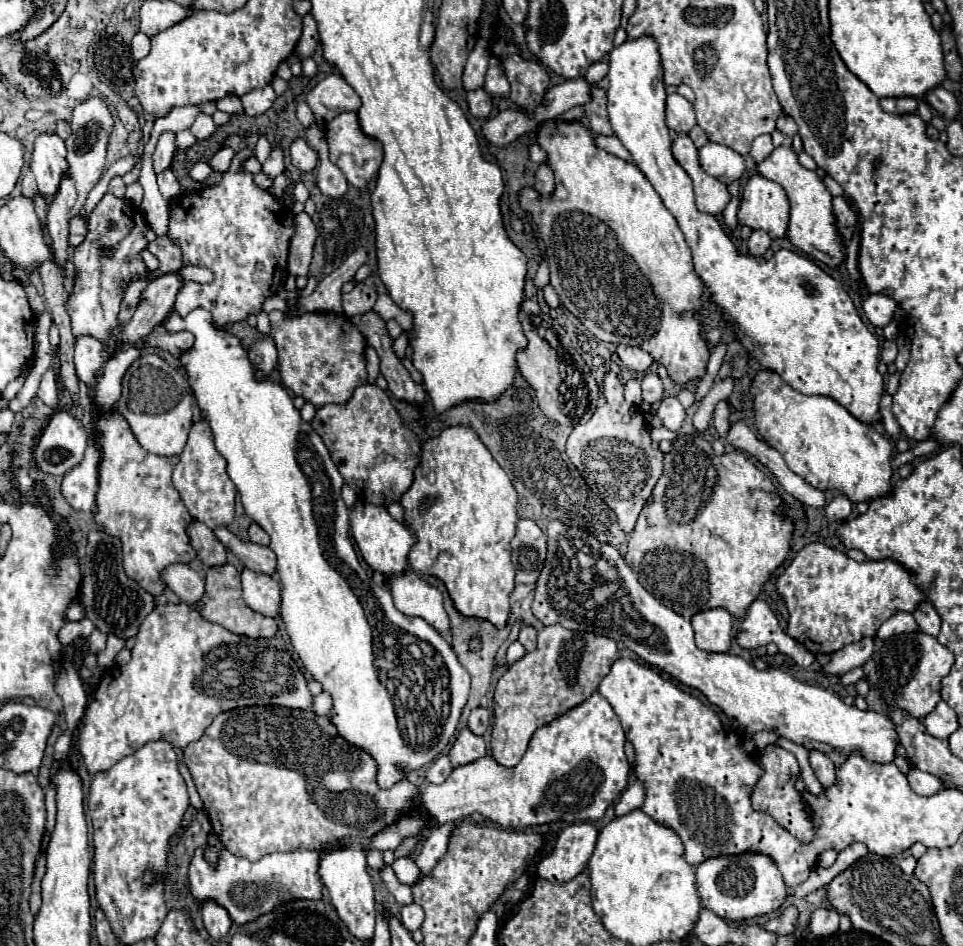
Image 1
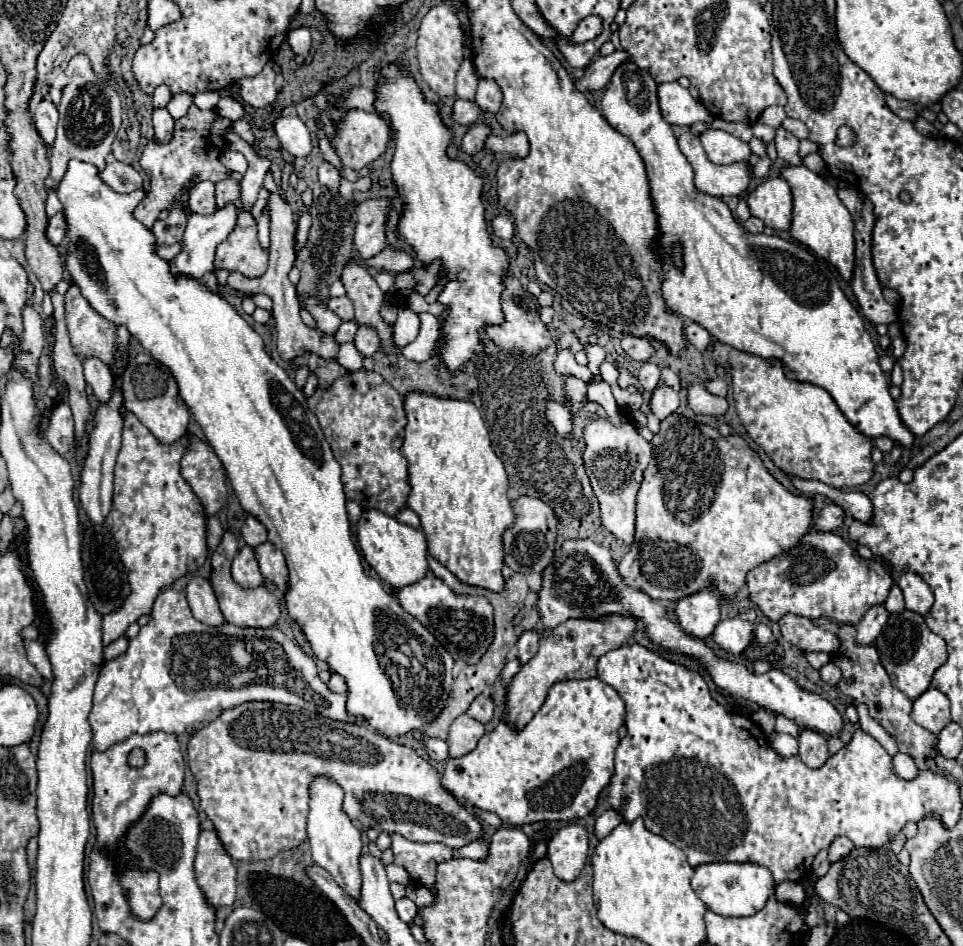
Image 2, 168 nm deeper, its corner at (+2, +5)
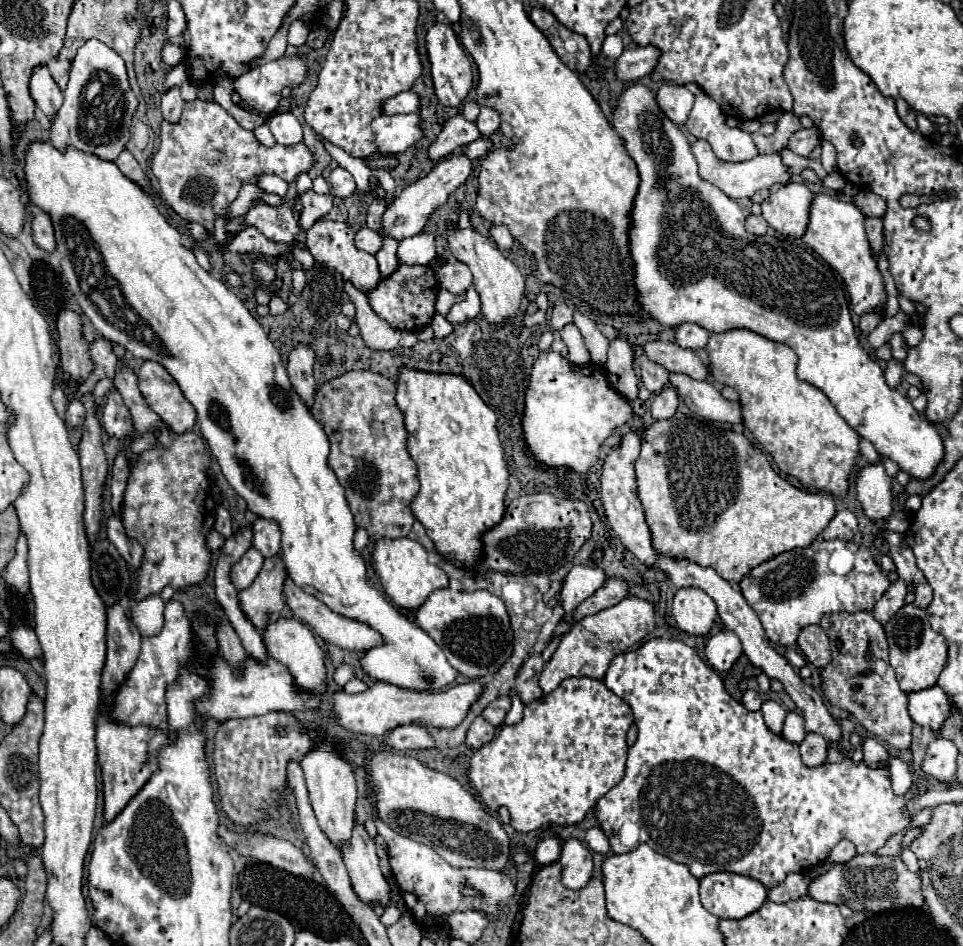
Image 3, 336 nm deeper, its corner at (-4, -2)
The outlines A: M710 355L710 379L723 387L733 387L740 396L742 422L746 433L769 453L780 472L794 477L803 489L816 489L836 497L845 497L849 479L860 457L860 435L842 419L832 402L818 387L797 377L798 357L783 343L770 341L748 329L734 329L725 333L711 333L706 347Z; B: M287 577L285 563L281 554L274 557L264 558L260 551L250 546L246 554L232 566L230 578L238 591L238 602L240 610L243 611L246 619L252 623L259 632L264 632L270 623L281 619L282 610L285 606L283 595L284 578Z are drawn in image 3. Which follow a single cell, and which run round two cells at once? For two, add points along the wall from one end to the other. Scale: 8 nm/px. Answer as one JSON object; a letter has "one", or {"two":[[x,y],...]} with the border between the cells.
{"A":"one","B":{"two":[[265,558],[257,577],[246,588],[238,592]]}}

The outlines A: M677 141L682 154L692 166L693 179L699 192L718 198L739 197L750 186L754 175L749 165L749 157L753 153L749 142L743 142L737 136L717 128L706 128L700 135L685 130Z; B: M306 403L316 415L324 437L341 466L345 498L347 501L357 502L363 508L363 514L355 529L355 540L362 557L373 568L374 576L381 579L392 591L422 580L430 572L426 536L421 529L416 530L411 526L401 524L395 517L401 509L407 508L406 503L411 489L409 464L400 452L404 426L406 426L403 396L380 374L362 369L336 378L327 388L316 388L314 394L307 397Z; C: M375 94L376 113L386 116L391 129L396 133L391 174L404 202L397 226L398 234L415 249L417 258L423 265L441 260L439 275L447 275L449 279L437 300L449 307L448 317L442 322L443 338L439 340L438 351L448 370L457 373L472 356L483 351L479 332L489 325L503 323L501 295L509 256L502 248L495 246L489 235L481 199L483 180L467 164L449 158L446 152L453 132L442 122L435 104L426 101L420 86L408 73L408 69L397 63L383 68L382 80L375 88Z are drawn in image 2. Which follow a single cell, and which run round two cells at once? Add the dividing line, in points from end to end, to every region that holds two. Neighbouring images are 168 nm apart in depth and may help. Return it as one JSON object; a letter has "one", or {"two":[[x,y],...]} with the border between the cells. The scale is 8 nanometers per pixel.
{"A":{"two":[[698,135],[697,138],[705,154],[713,163],[729,164],[740,160],[748,161]]},"B":{"two":[[363,510],[379,509],[394,517]]},"C":"one"}

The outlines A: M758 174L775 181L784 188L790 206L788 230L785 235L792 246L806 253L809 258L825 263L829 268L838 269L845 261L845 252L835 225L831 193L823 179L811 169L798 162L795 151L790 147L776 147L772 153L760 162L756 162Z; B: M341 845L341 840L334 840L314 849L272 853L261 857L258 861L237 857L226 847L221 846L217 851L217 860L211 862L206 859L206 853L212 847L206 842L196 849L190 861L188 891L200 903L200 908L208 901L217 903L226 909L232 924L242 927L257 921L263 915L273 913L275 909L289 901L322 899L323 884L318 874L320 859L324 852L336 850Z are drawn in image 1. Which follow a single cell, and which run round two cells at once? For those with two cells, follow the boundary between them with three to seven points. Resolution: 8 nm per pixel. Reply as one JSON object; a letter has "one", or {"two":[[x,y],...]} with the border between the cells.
{"A":"one","B":"one"}

